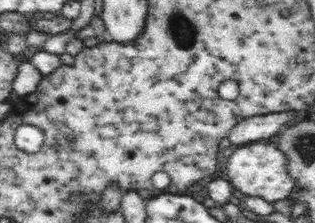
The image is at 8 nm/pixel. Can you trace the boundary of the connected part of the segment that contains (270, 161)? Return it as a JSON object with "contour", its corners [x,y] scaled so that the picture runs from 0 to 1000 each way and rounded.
{"contour":[[[810,641],[762,655],[705,726],[714,789],[727,798],[721,812],[743,848],[762,852],[781,879],[838,888],[857,910],[902,897],[927,861],[937,803],[933,785],[921,776],[921,735],[921,709],[889,677],[886,646],[863,655],[863,646]]]}

